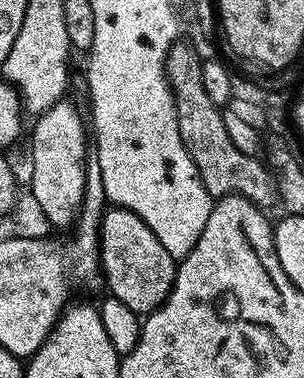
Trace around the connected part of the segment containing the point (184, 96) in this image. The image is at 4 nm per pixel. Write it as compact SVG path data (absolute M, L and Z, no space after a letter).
M178 41L173 44L172 51L169 52L167 60L167 74L169 77L169 88L173 91L173 100L175 101L175 113L179 121L179 137L183 137L183 145L187 149L187 153L191 155L191 160L198 170L202 183L214 200L220 200L228 195L238 195L239 197L247 197L247 201L251 201L259 208L269 209L272 203L278 202L277 185L269 167L256 154L245 155L239 151L238 146L231 141L230 134L224 125L224 117L222 108L215 105L215 101L211 101L211 97L207 97L206 91L203 89L203 75L201 65L202 56L197 56L197 51L191 44L186 41Z

